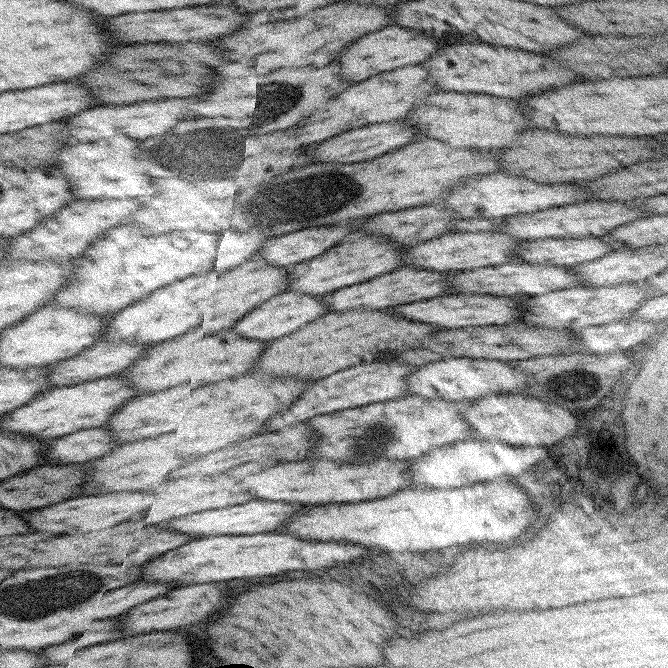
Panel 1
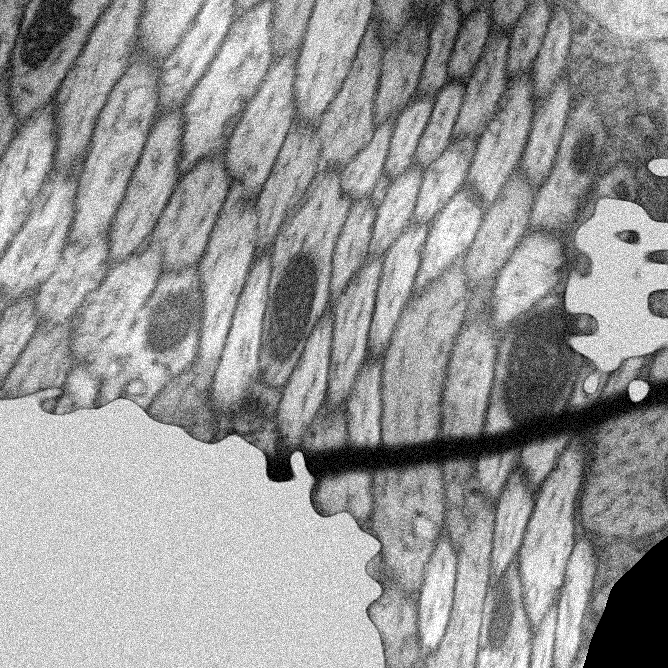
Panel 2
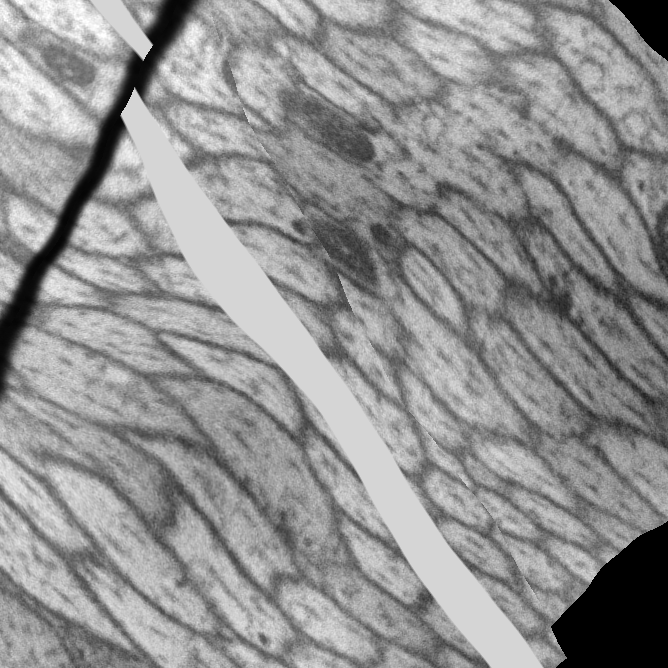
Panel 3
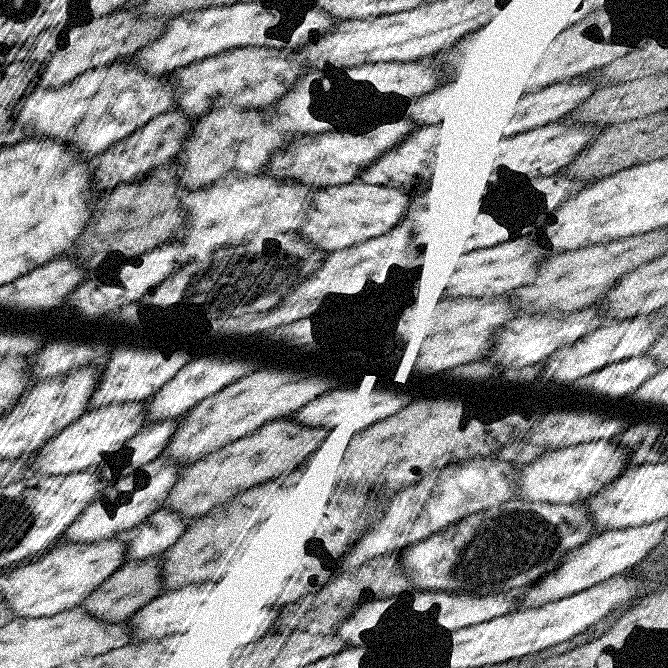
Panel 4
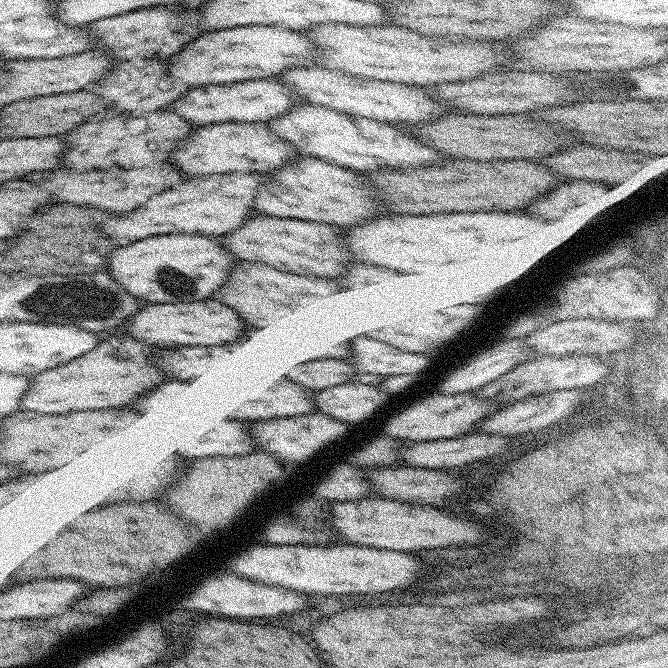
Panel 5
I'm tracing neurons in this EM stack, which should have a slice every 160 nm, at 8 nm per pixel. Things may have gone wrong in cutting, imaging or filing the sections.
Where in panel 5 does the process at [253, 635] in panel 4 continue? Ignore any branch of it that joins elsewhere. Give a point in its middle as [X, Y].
[34, 601]

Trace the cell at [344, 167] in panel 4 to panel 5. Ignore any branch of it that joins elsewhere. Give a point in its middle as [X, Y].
[258, 101]

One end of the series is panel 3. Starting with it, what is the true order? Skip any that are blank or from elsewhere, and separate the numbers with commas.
3, 1, 4, 2, 5

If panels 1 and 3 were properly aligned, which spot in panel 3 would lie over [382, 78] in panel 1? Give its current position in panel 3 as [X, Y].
[435, 212]

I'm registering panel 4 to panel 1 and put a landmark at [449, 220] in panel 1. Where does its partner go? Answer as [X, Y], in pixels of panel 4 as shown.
[547, 357]

